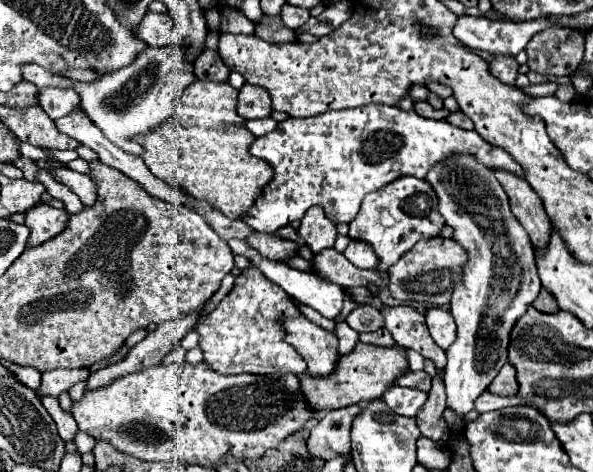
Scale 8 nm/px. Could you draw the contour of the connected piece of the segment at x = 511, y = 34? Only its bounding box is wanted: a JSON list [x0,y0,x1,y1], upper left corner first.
[454,16,556,56]

